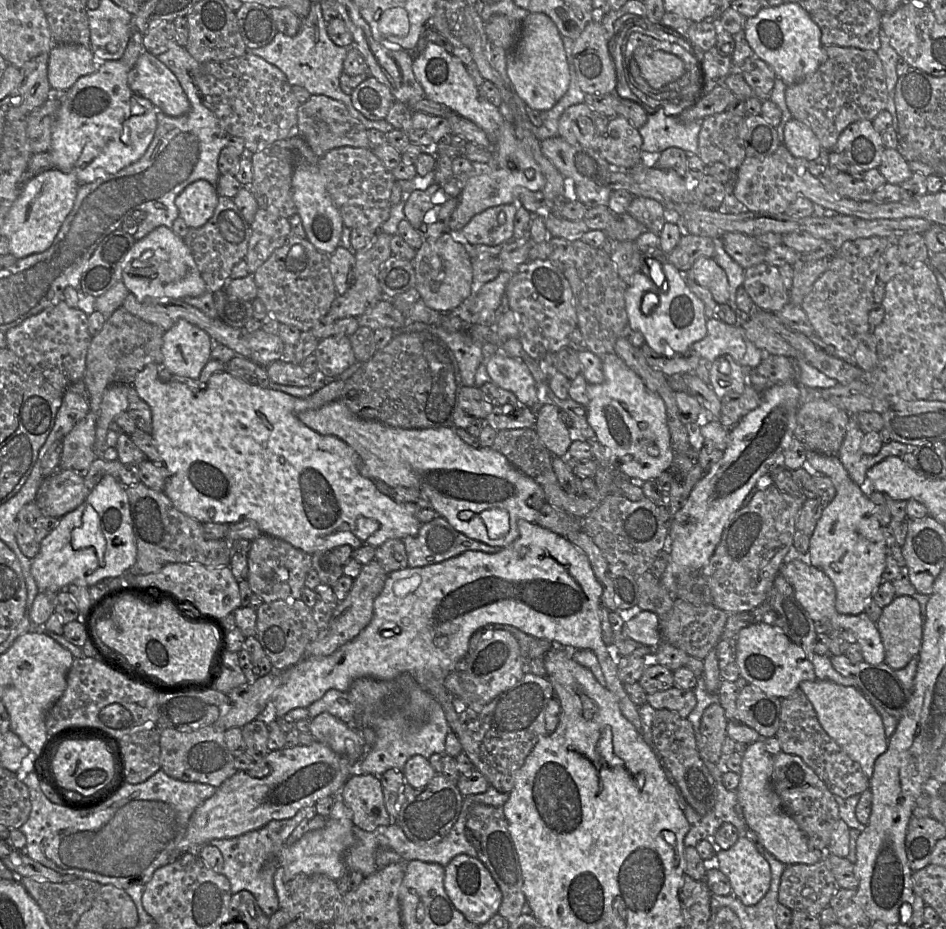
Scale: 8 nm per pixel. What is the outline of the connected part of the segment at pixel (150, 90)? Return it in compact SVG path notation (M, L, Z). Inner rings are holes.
M143 50L134 69L135 80L131 89L153 103L157 110L173 117L190 109L190 103L174 73L157 56Z

